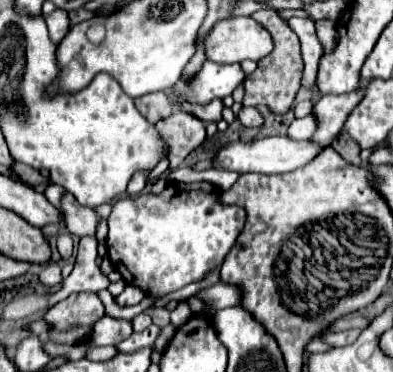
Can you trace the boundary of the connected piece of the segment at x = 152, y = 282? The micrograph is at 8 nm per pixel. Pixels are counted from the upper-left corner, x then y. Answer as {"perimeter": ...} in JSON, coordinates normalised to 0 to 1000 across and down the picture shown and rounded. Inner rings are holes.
{"perimeter":[[[430,489],[425,505],[410,522],[389,522],[389,516],[364,516],[354,527],[323,527],[323,532],[303,532],[288,548],[282,581],[277,581],[277,634],[272,634],[272,677],[282,694],[282,710],[298,720],[298,731],[313,742],[313,753],[328,769],[349,769],[359,774],[369,790],[430,790],[445,785],[486,758],[501,758],[522,742],[527,726],[547,720],[552,710],[567,704],[567,694],[578,688],[578,672],[588,672],[588,661],[598,656],[598,640],[608,634],[608,618],[618,618],[618,597],[623,597],[623,570],[608,554],[578,554],[578,548],[557,548],[557,511],[537,495],[537,489]]]}

